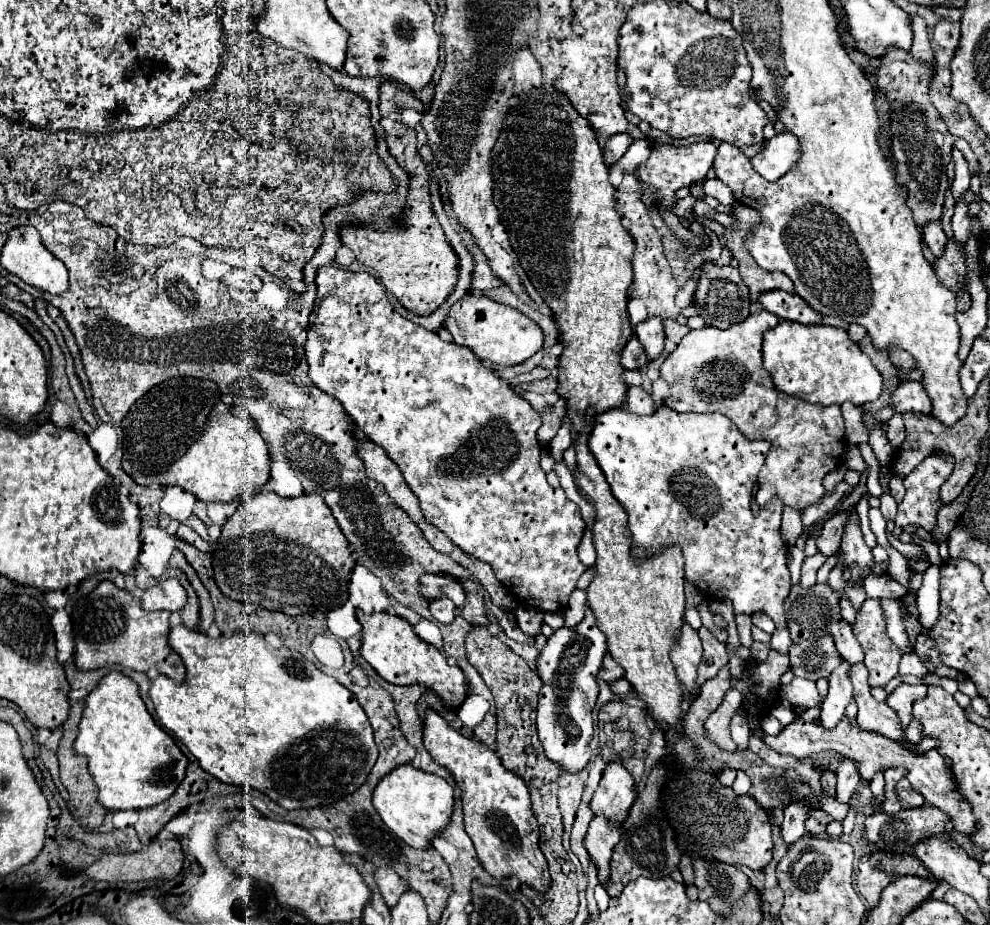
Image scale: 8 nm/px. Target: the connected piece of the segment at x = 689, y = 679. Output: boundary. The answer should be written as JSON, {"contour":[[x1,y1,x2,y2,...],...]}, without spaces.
{"contour":[[683,624,681,628,681,640,673,646,671,652,671,660,675,664,677,676,681,680,681,684,693,694,699,696,701,686,697,684,697,666,701,662,701,640,697,636,697,630,693,630,689,624]]}

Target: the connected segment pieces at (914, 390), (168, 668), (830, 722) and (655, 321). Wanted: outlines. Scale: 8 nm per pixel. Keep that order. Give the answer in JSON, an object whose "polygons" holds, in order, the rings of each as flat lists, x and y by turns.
{"polygons":[[[903,382,899,384,899,388,893,392,893,402,895,412,903,414,903,412,923,412,927,414,927,410,931,410,931,402,923,390,923,386,919,386,919,382]],[[103,580,91,594,79,598,73,608,73,632,75,632,75,666,79,670,93,670,105,664,121,664,131,670,149,672,157,670,177,682,185,678,185,664,181,656,169,648,167,632,169,632,169,612,147,612,139,606,139,600,131,596,127,590,117,588,113,582]],[[847,662,835,670,829,678,829,694,821,706,821,726,831,730,845,718,845,708,853,698,851,682,847,682]],[[647,318,645,322,635,326,635,336,639,338,639,342,645,348,645,354,649,360,659,358,659,354,663,352,663,322,659,318]]]}

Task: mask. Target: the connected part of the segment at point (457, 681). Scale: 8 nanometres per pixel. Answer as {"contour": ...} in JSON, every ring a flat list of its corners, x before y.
{"contour":[[357,610,357,620,363,626,363,640,361,640,361,656,377,670,381,678,385,678,391,684,407,686,407,684,425,684,431,690,435,690,445,702,461,706,467,690,465,690,465,676,457,666,447,664,447,658,441,650,437,650,433,644,421,640,413,626,389,612,373,612,365,614]]}

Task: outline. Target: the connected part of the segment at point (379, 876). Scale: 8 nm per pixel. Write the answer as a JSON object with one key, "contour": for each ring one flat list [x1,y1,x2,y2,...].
{"contour":[[389,866,375,868,373,876,375,876,375,882,377,882,379,890,381,890,383,900,385,900,389,906,393,906,393,904,399,900,399,896,403,894,403,890,409,888,407,882,405,882,393,868,389,868]]}

